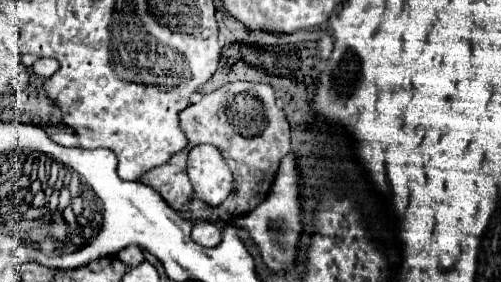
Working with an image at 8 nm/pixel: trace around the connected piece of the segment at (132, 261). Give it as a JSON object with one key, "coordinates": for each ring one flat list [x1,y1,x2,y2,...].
{"coordinates":[[128,246,128,248,120,250,120,252,116,254,116,258,118,258,118,260,122,260,122,262,126,262,128,266,138,266,140,262,144,262,142,250,140,250,138,246]]}

